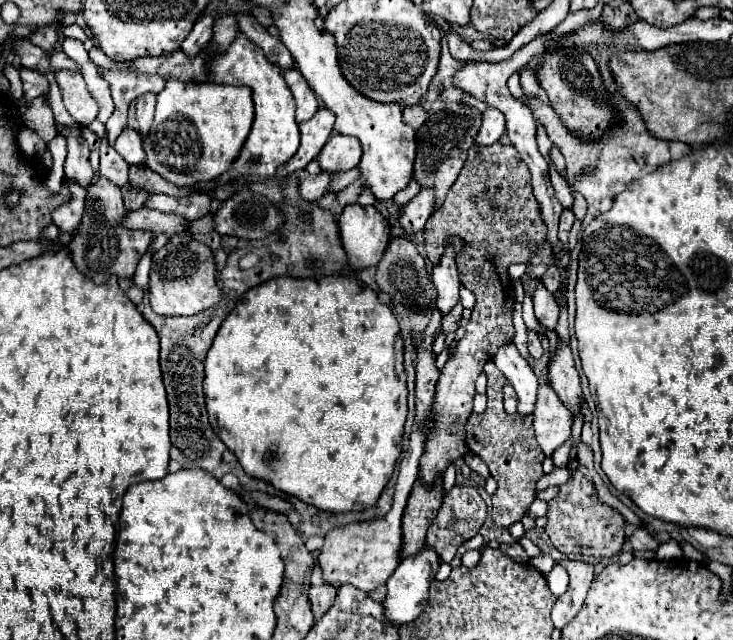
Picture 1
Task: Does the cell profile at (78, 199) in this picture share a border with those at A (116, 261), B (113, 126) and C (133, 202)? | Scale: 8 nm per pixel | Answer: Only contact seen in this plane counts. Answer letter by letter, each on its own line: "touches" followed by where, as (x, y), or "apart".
A: touches (83, 210)
B: apart
C: apart

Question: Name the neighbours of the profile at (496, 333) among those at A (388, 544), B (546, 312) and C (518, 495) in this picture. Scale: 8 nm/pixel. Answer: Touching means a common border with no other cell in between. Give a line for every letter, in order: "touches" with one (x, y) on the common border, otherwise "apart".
A: touches (422, 454)
B: apart
C: touches (465, 432)

